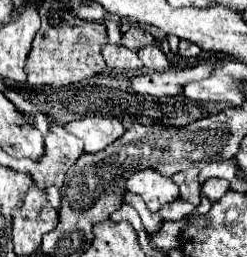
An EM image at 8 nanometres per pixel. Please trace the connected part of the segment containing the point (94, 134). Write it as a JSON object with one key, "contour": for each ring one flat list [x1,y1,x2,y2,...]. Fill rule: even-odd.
{"contour":[[87,116,75,122,69,122,67,132,81,138,85,142,85,152,95,154,115,142,119,136,123,136,125,128,117,118,105,118,105,116]]}

